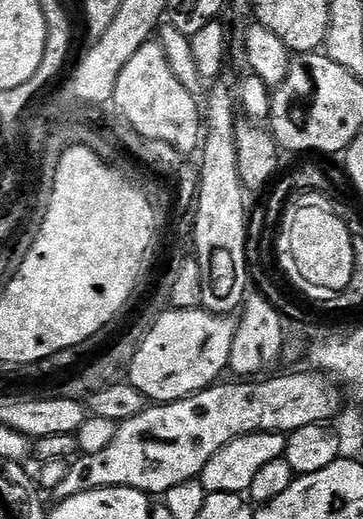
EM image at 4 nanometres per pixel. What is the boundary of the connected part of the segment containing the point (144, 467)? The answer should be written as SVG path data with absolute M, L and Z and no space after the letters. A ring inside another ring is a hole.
M320 371L312 372L285 373L282 377L269 375L264 379L233 379L230 385L218 383L178 401L152 404L144 412L135 415L135 419L120 422L117 437L110 446L103 447L103 451L82 452L70 464L63 483L59 483L59 487L52 489L52 496L57 501L66 501L75 495L83 495L87 491L111 487L131 487L138 489L141 493L163 495L171 491L171 487L179 487L179 483L187 483L200 478L203 467L207 467L210 459L223 447L227 447L227 443L235 439L252 433L288 435L299 427L332 422L332 417L341 409L342 390L330 374Z

